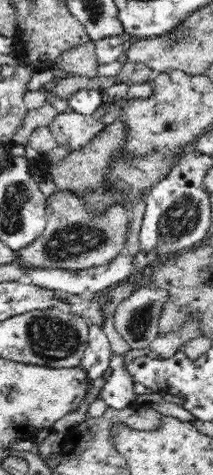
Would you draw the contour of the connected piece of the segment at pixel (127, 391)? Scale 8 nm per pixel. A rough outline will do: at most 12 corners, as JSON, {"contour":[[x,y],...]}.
{"contour":[[112,353],[112,373],[100,397],[112,409],[124,409],[138,394],[123,357]]}

